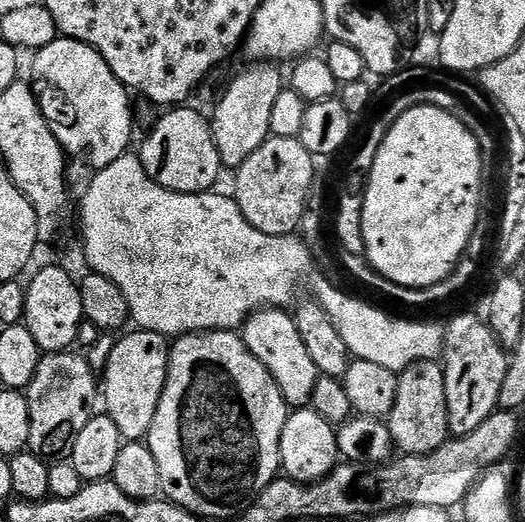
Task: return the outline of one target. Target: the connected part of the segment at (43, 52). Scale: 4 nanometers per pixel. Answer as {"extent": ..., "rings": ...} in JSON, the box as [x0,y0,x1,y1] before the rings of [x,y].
{"extent":[32,38,133,170],"rings":[[[59,38],[36,49],[32,56],[34,96],[66,157],[82,156],[96,170],[126,156],[133,140],[131,93],[115,78],[103,54],[78,40]]]}

